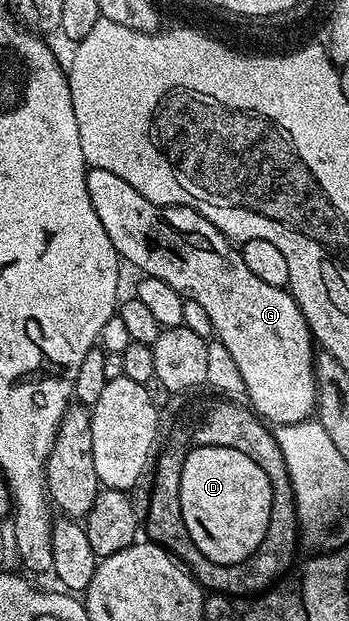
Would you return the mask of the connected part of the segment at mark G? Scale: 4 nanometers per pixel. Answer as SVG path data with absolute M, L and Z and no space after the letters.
M106 168L89 169L86 188L90 192L90 204L94 204L94 212L98 212L98 220L102 220L102 228L106 228L106 236L110 236L110 244L114 244L114 248L121 259L127 265L129 262L130 265L137 266L141 270L139 272L141 275L151 276L158 280L166 280L166 284L170 284L170 288L177 290L185 299L194 300L195 303L202 304L203 310L210 316L213 335L222 344L226 344L226 352L230 352L230 357L233 358L234 364L238 368L238 373L242 376L244 394L252 410L260 418L272 424L284 425L290 422L303 422L311 419L316 408L314 339L310 328L306 324L306 316L302 316L302 308L292 299L291 293L285 287L274 287L273 284L265 282L261 277L250 272L250 269L246 268L246 263L240 255L239 249L229 239L225 238L218 228L214 228L214 224L210 224L210 220L206 220L206 216L202 216L197 210L191 210L189 206L159 206L154 204L150 200L146 200L146 196L142 196L142 192L134 192L134 188L130 188L130 184L126 184L126 180L121 180L119 176L114 176L114 172L106 172Z

